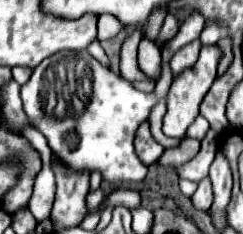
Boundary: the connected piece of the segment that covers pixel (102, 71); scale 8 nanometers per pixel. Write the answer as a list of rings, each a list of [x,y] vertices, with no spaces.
[[[62,50],[54,56],[46,58],[38,68],[34,68],[32,78],[22,86],[20,96],[24,102],[24,112],[28,114],[28,120],[34,128],[38,128],[46,138],[48,144],[70,168],[86,168],[88,172],[102,172],[102,178],[106,182],[142,182],[146,176],[146,164],[136,156],[134,150],[134,138],[138,126],[150,116],[152,108],[166,98],[172,84],[172,70],[169,62],[162,67],[160,80],[156,84],[156,90],[152,94],[144,94],[136,90],[128,80],[122,76],[116,76],[110,68],[102,66],[98,60],[94,60],[86,50]]]

